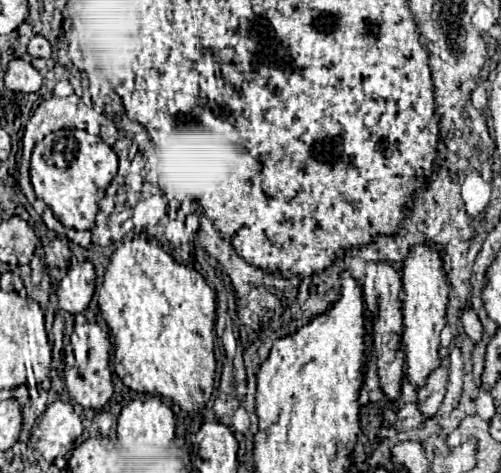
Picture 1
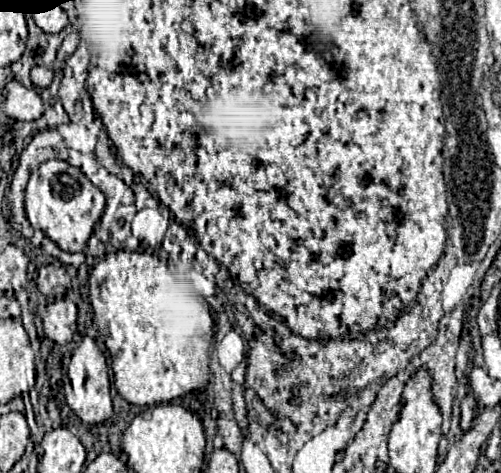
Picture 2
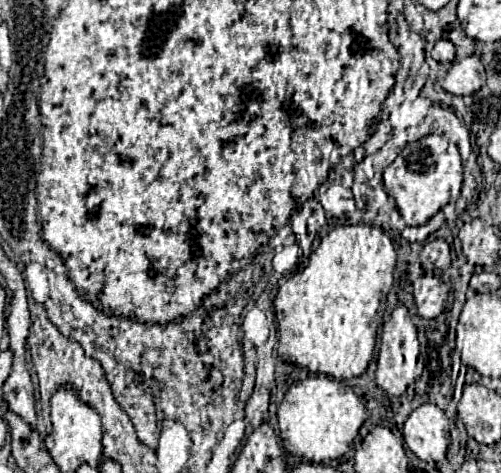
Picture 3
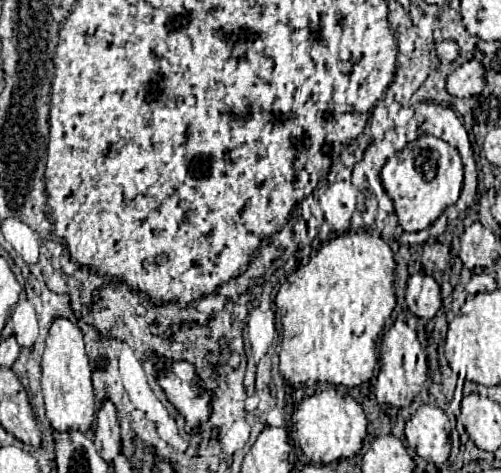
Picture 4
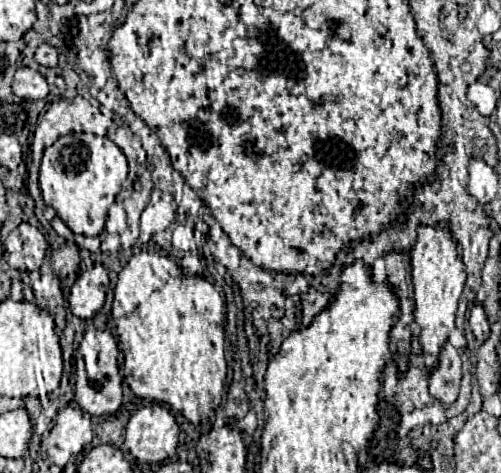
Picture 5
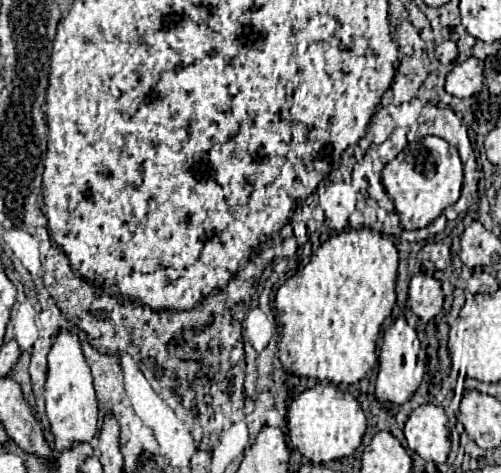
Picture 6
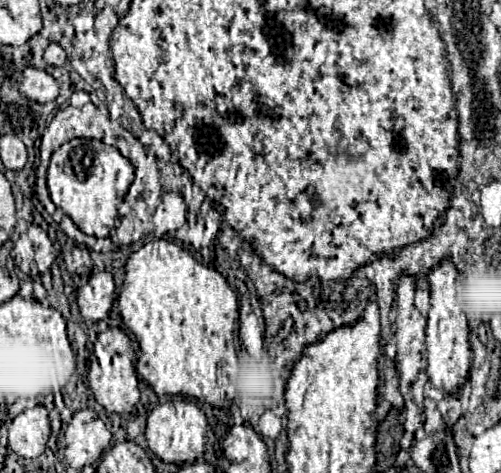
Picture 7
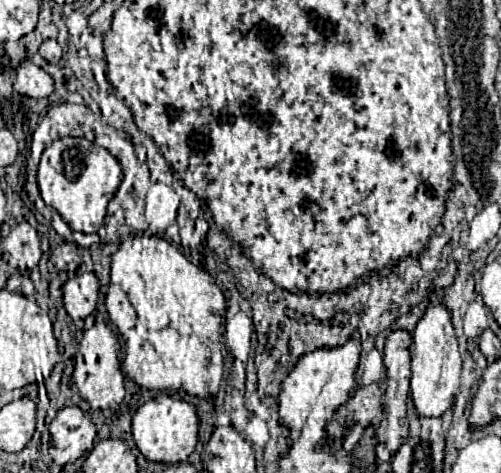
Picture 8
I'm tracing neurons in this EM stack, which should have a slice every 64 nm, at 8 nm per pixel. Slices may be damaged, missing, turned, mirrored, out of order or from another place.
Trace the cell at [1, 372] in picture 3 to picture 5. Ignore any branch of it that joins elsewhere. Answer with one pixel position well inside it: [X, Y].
[478, 321]

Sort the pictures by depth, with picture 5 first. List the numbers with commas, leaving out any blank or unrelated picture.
5, 1, 7, 8, 4, 6, 2, 3

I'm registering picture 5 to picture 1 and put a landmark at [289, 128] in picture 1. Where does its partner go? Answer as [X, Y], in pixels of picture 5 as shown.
[298, 133]

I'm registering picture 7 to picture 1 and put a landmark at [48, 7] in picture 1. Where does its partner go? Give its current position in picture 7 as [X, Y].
[61, 16]

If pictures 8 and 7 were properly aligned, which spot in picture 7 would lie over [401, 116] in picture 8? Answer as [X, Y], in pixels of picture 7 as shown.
[409, 110]

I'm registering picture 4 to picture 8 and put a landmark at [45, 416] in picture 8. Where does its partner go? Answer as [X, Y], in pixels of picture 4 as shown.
[455, 416]

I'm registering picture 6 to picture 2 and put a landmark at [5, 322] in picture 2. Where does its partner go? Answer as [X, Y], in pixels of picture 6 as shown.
[482, 297]

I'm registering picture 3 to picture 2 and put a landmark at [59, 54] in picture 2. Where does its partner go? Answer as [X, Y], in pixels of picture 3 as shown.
[427, 30]

